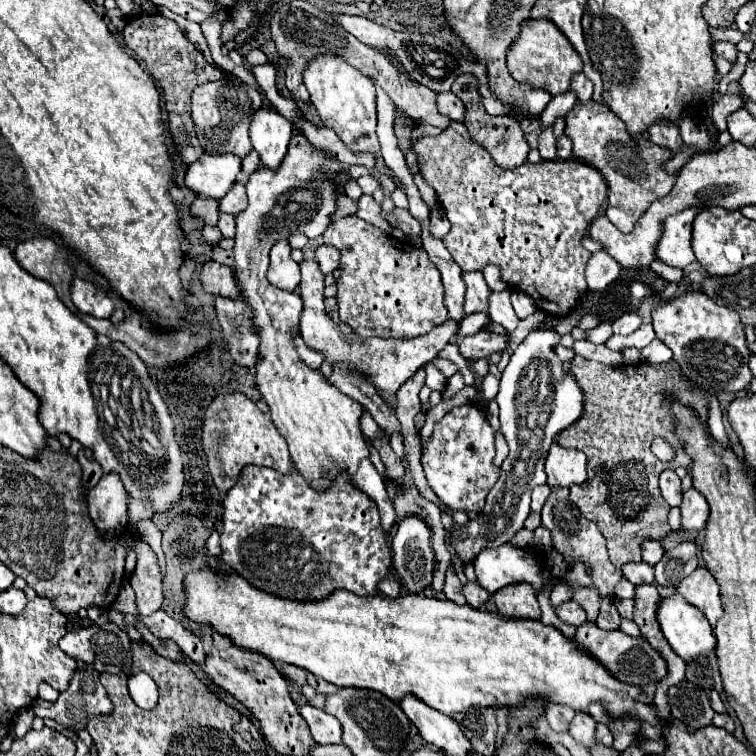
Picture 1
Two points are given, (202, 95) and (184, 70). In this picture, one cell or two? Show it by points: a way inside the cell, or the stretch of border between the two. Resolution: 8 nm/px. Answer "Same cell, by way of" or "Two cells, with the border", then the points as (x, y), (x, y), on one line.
Two cells, with the border (203, 152), (203, 147), (196, 137), (194, 122), (191, 116), (192, 91), (198, 85), (208, 81), (222, 80), (222, 77), (224, 77), (223, 70)

